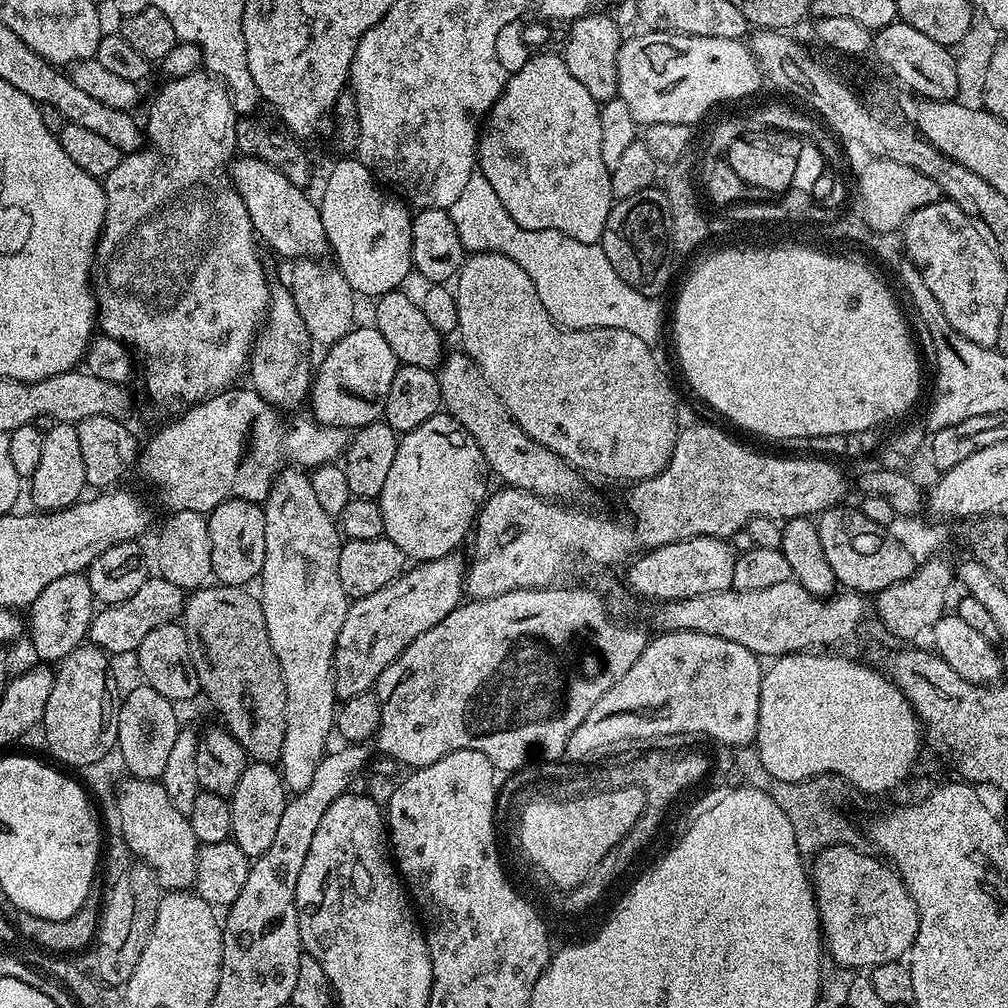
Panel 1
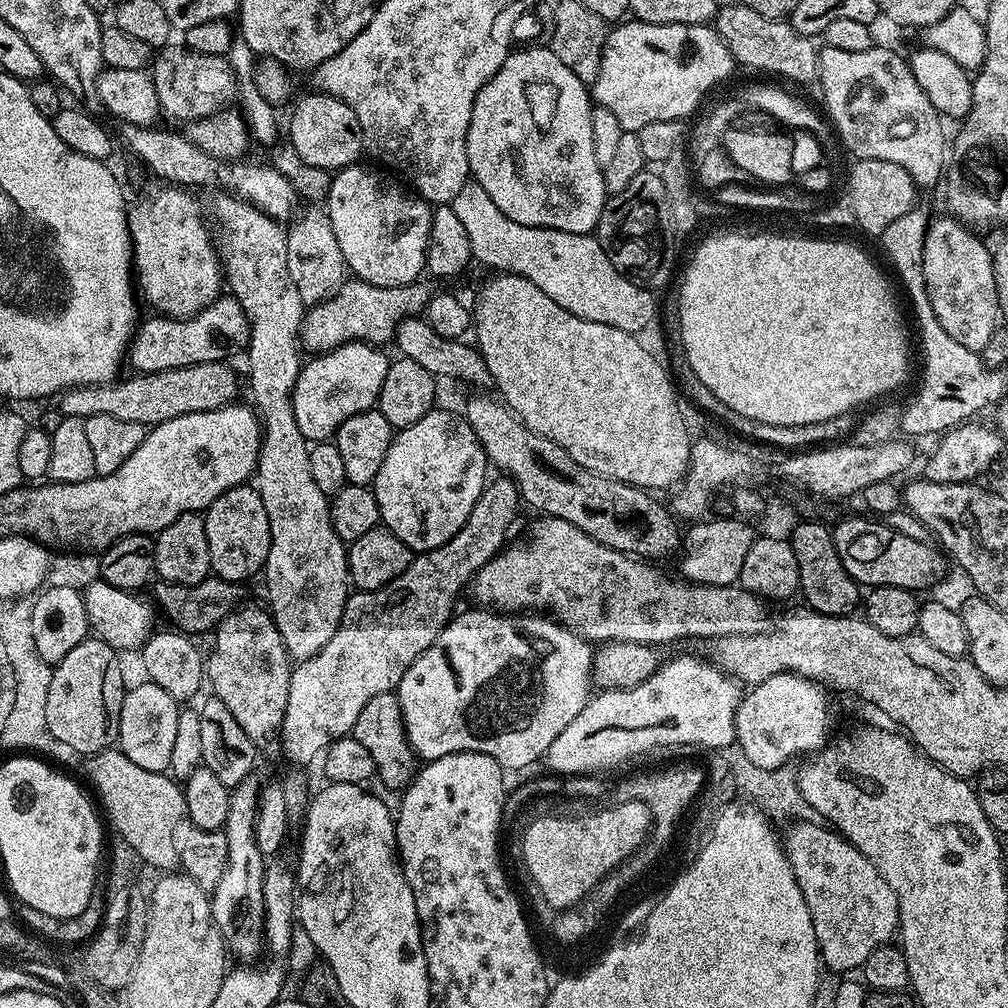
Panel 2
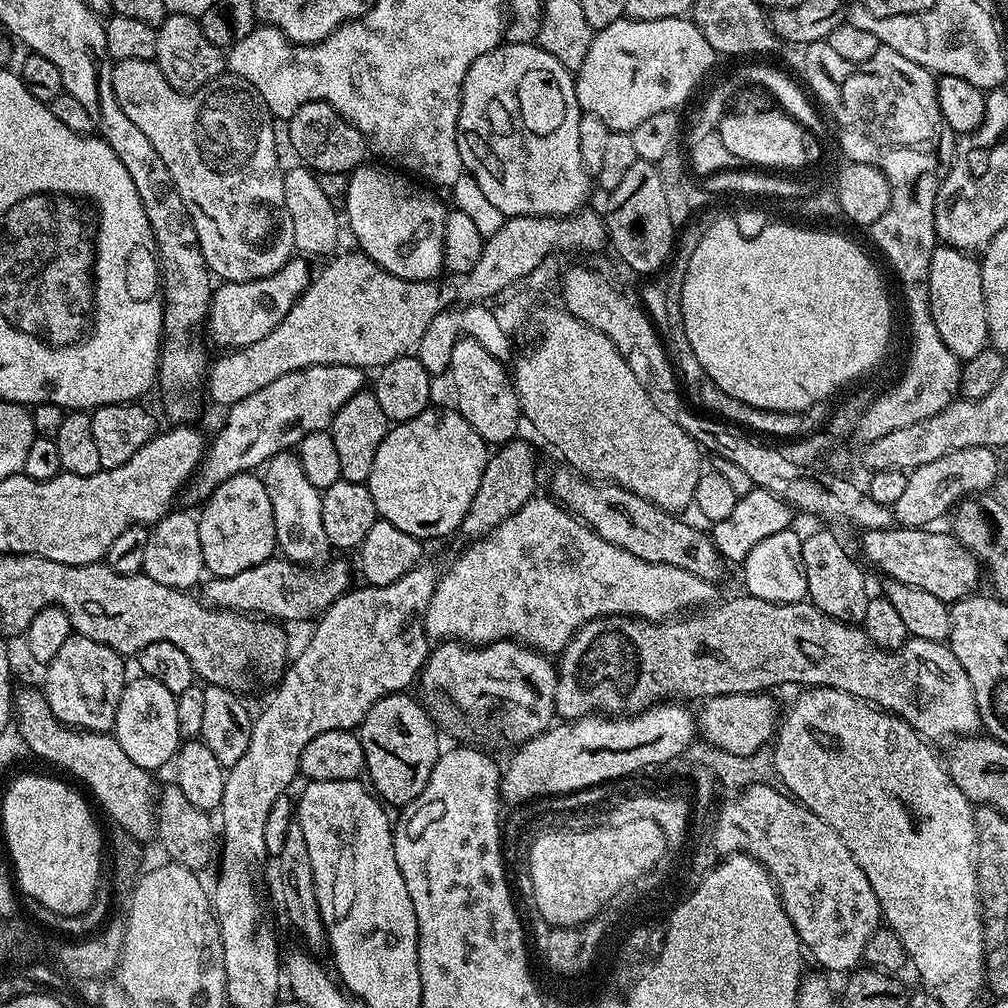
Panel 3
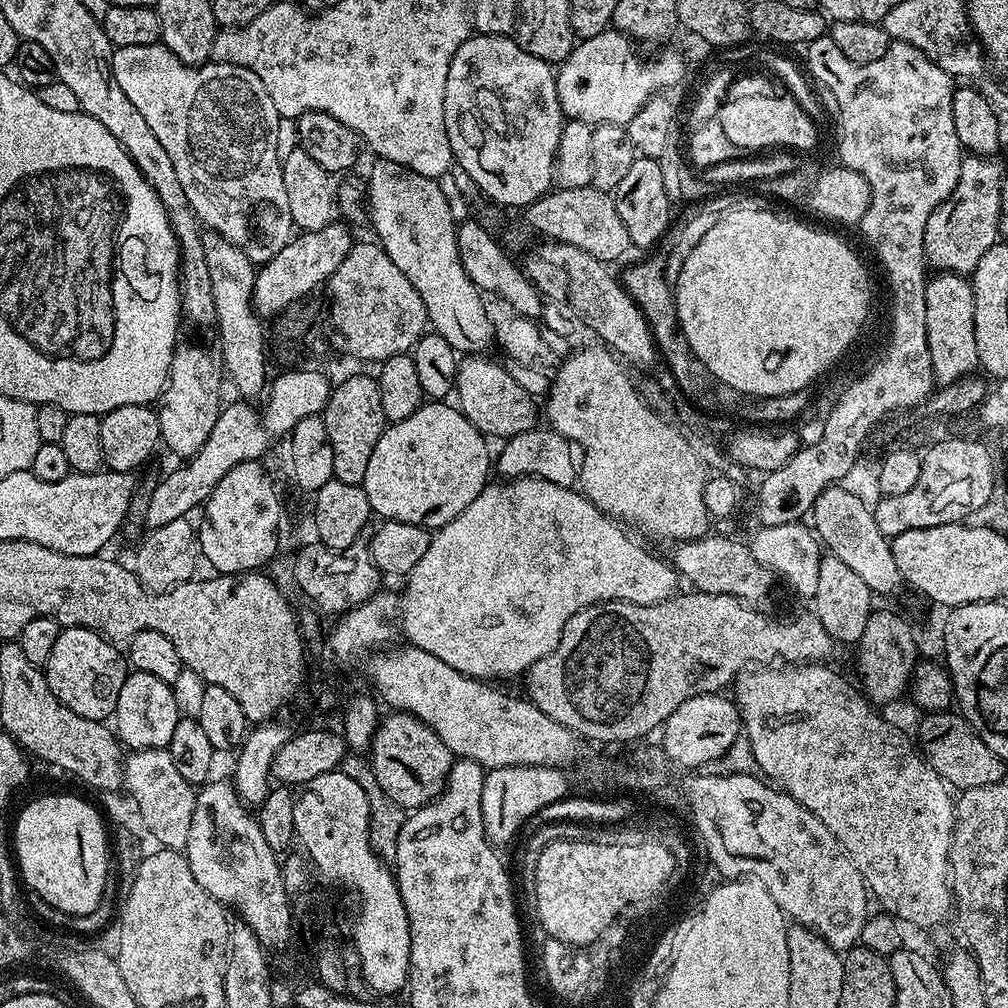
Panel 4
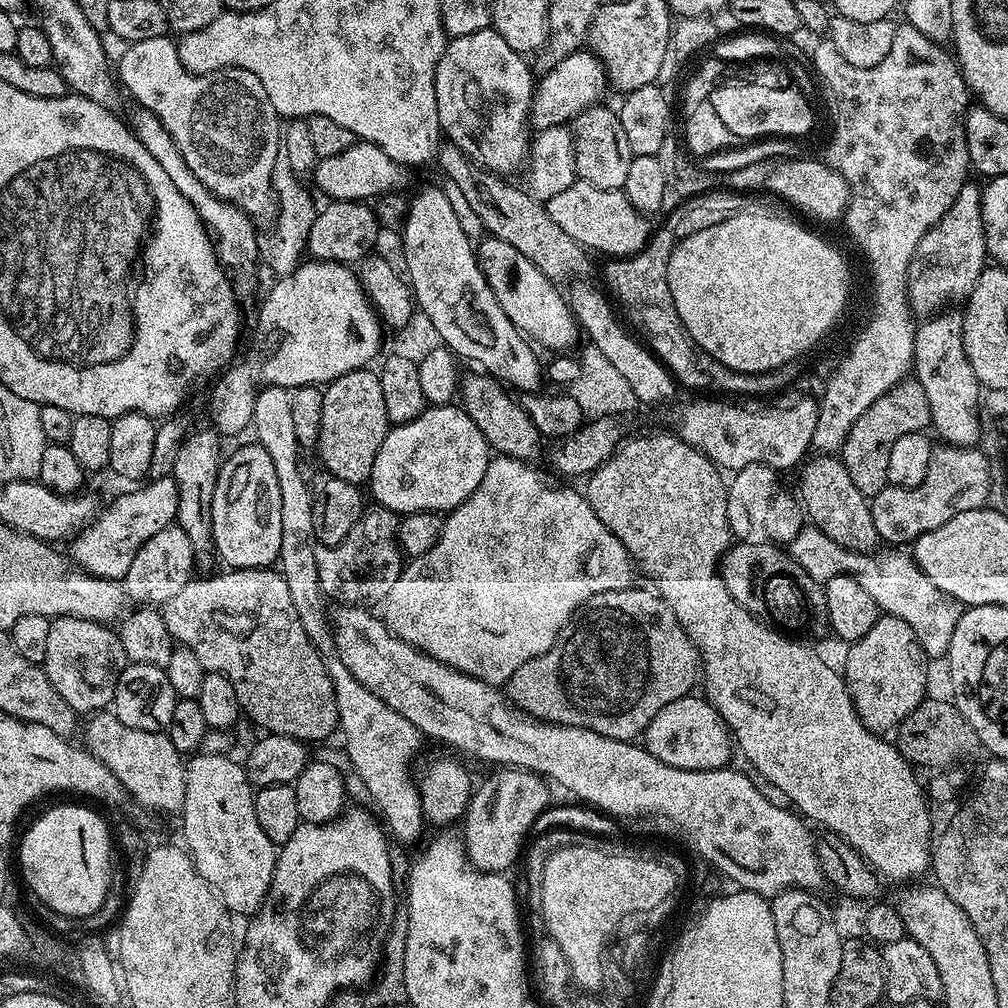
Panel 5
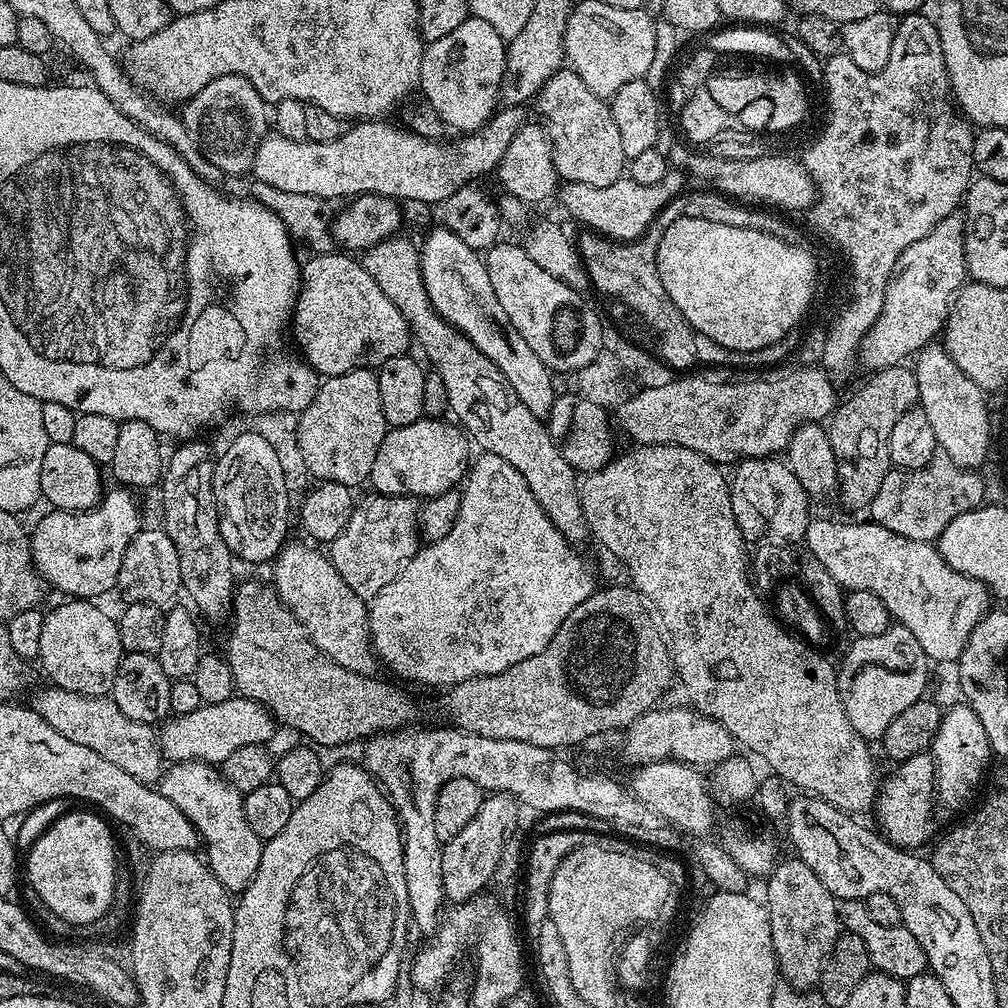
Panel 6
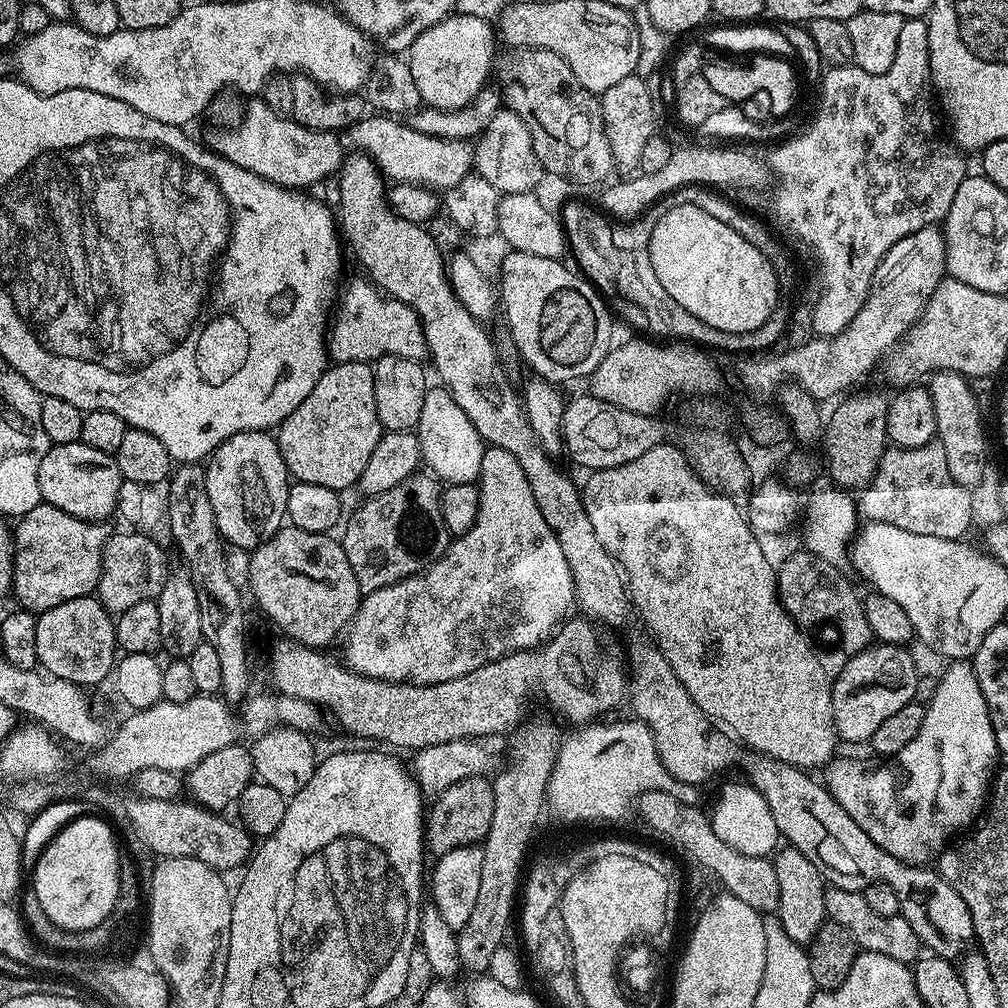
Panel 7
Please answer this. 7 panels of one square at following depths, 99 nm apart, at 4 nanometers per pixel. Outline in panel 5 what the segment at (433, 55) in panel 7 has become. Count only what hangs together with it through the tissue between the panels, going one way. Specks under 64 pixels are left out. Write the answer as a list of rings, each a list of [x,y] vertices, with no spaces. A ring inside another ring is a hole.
[[[489,26],[474,34],[451,37],[445,43],[444,53],[434,74],[434,98],[438,102],[441,133],[484,171],[495,172],[497,176],[505,178],[525,167],[530,147],[528,111],[532,105],[534,76],[532,80],[533,69],[530,64],[528,69],[524,60],[527,59],[521,53],[510,50],[495,28]]]

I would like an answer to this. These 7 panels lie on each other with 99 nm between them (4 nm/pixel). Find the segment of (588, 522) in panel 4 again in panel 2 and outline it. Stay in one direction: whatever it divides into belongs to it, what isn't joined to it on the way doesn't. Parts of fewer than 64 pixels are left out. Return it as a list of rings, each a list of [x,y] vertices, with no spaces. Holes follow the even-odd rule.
[[[544,516],[538,520],[540,521],[533,526],[529,540],[524,540],[521,544],[509,543],[485,562],[472,577],[470,593],[480,603],[477,605],[491,606],[504,614],[520,614],[525,610],[551,610],[559,623],[589,642],[621,640],[653,646],[672,644],[675,640],[711,642],[719,636],[758,634],[769,627],[770,616],[768,620],[768,612],[764,609],[765,601],[745,588],[736,584],[693,584],[675,575],[667,576],[656,569],[659,567],[643,559],[608,548],[562,518]]]

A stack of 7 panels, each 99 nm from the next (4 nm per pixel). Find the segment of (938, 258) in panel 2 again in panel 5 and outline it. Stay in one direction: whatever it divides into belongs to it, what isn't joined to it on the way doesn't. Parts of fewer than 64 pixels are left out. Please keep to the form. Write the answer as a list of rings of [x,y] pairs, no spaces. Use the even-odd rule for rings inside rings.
[[[941,310],[925,319],[916,329],[914,338],[914,379],[922,384],[929,398],[931,427],[943,443],[957,448],[970,448],[979,441],[978,378],[962,342],[963,315],[959,311]]]

